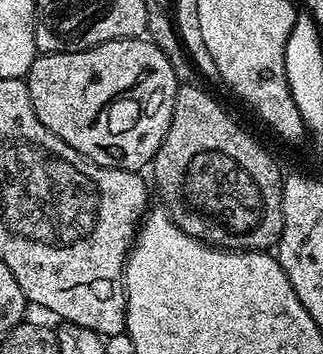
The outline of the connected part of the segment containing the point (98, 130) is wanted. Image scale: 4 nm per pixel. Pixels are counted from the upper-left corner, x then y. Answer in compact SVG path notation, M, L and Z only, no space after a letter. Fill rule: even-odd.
M147 37L110 40L82 52L40 54L28 70L26 81L30 104L34 104L38 120L46 124L54 136L70 144L70 148L94 164L137 172L143 171L156 157L170 128L178 89L176 69L163 50L159 50Z

